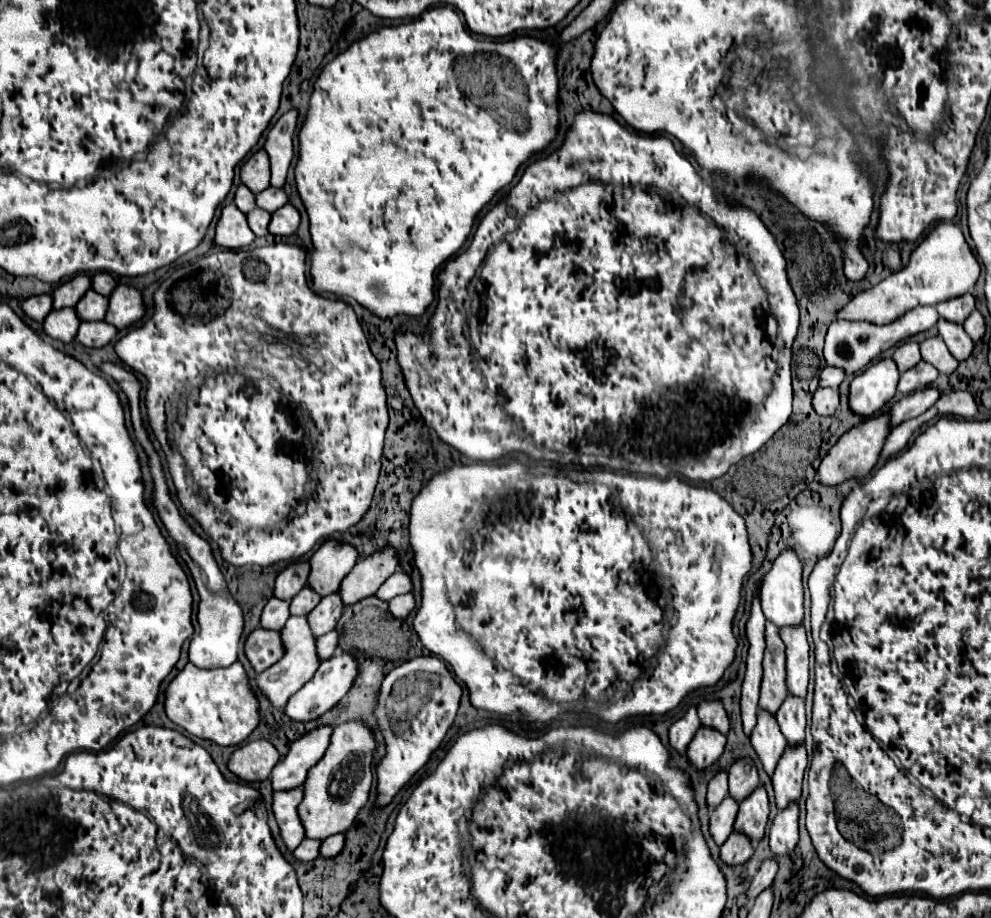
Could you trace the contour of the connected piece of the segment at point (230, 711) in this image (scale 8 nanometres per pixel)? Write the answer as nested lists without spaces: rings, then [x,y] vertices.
[[[236,661],[230,667],[198,669],[188,663],[164,691],[164,711],[168,719],[190,735],[214,741],[222,747],[242,743],[258,725],[258,701],[248,685],[244,667]]]

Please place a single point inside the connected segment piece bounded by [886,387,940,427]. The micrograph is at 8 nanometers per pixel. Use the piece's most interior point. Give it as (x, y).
(913, 405)

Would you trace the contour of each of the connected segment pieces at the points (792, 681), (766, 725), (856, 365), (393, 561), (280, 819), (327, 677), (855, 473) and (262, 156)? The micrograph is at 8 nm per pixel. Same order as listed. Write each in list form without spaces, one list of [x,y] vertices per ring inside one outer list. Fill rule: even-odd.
[[[802,625],[780,629],[780,637],[786,645],[786,687],[794,697],[804,699],[808,687],[808,641]]]
[[[768,711],[758,713],[758,723],[750,735],[750,743],[752,743],[754,751],[758,753],[758,759],[764,767],[766,775],[772,777],[772,773],[784,753],[784,747],[786,747],[784,735],[780,733],[780,729],[776,725],[774,715],[770,715]]]
[[[916,307],[914,311],[908,311],[906,315],[902,315],[900,319],[896,319],[890,325],[874,325],[874,323],[866,323],[866,321],[844,321],[844,319],[836,319],[826,333],[826,343],[824,343],[824,359],[826,365],[830,367],[840,367],[844,369],[846,375],[864,371],[880,353],[888,351],[890,347],[894,347],[896,343],[920,333],[920,331],[928,331],[936,325],[938,321],[938,313],[934,307]]]
[[[386,547],[384,551],[374,553],[366,559],[358,559],[354,569],[344,577],[338,591],[344,607],[374,595],[380,589],[382,581],[386,581],[398,569],[398,553],[392,547]]]
[[[296,787],[292,791],[274,793],[274,801],[272,801],[272,811],[280,827],[282,841],[290,851],[294,851],[304,839],[304,827],[296,813],[296,807],[300,801],[302,801],[302,787]]]
[[[336,651],[330,659],[322,661],[320,669],[316,669],[314,677],[298,693],[294,693],[294,697],[288,699],[288,703],[282,709],[284,715],[290,717],[292,721],[312,721],[312,719],[318,719],[320,715],[330,711],[348,693],[348,689],[352,687],[356,675],[358,675],[356,659],[350,653]]]
[[[880,413],[876,417],[868,417],[866,421],[862,421],[860,425],[852,427],[848,433],[844,433],[834,445],[832,449],[824,455],[824,459],[820,461],[820,467],[816,471],[816,481],[820,485],[828,485],[828,487],[836,487],[848,479],[856,479],[860,481],[862,477],[866,477],[870,473],[870,469],[876,465],[878,455],[882,451],[884,439],[890,433],[888,427],[888,417],[886,413]]]
[[[264,149],[256,151],[242,167],[240,167],[240,181],[252,189],[252,193],[264,191],[270,183],[270,163]]]

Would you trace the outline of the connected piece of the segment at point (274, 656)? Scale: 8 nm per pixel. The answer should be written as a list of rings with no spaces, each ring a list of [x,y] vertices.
[[[254,629],[244,643],[244,653],[256,673],[268,669],[280,657],[284,655],[284,647],[280,641],[278,631],[266,631],[266,629]]]

